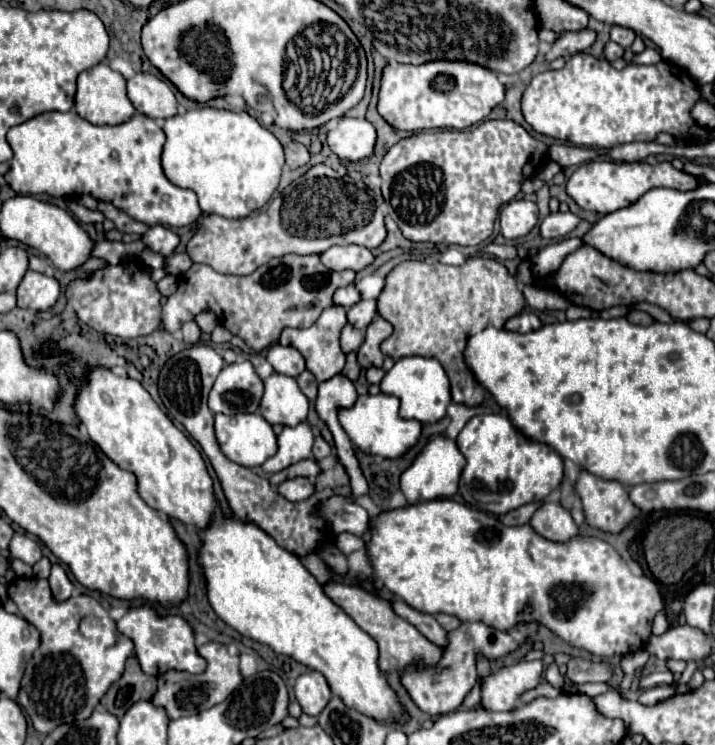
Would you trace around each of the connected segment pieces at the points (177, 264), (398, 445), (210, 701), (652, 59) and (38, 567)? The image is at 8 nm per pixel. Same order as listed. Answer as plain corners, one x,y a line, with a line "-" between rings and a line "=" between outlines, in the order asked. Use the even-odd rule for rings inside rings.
172,254
166,258
164,270
172,276
182,276
192,266
192,260
186,254
=
366,394
366,396
360,396
352,408
338,412
338,418
340,418
340,424
346,430
348,438
352,440
352,444
358,446
364,454
396,460
402,454
406,454
412,446
416,446
420,440
420,434
422,434
422,422
400,420
398,406
400,406
400,400
396,396
=
208,642
198,648
198,654
208,662
204,674
184,674
184,672
164,672
158,676
158,692
152,698
154,706
162,706
168,712
168,718
182,718
190,714
198,714
208,710
220,702
224,702
242,682
242,674
238,670
238,656
230,656
226,646
=
646,48
644,52
634,54
634,58
632,58
630,64
644,64
644,66
648,66
648,64
656,64
656,62
660,62
660,60
662,60
660,52
656,52
656,50
652,50
652,48
=
43,557
33,566
33,575
36,578
47,579
51,571
51,563
48,558

